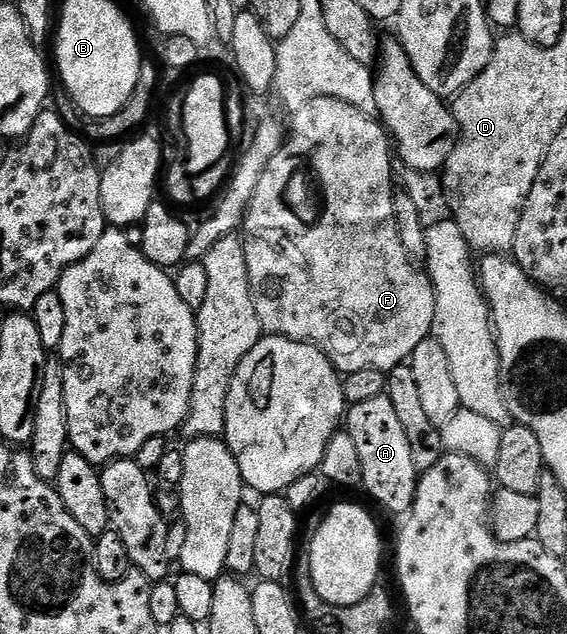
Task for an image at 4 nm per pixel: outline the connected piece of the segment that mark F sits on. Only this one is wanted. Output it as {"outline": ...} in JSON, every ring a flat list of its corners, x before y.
{"outline":[[316,97,312,101,302,103,293,112,294,128,289,128,286,141,282,147,270,161,268,167,264,169,264,173,260,177,260,183,256,185,256,193,252,197,249,209,246,210,246,221,240,228,240,238,244,245,244,257,248,261,248,281,250,282,250,292,252,293,252,305,256,305,256,317,260,317,260,325,266,335,282,335,286,339,294,339,297,343,310,343,314,347,324,352,328,357,328,361,334,366,334,370,343,376,352,373,360,373,360,369,376,369,389,373,393,367,403,366,409,360,410,354,416,349,416,345,420,345,420,341,431,338,430,330,432,329,432,317,436,311,436,293,434,286,430,280,429,274,415,260,410,258,410,254,404,249,404,245,400,245,400,233,396,225,396,217,394,216,394,192,396,184,394,184,394,167,390,164,390,155,392,159,392,140,385,127,373,114,365,115,362,107,352,105,348,101,340,101,336,97]]}

